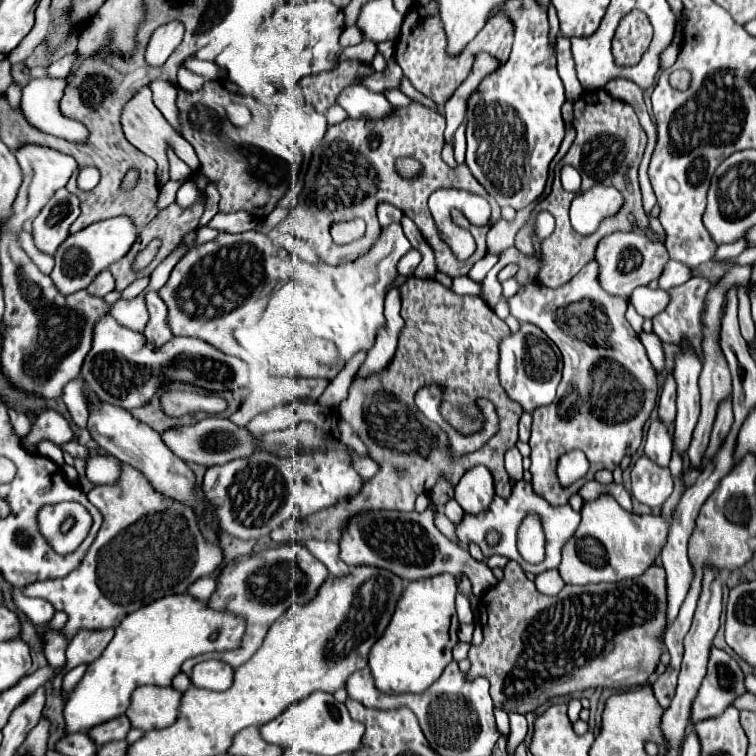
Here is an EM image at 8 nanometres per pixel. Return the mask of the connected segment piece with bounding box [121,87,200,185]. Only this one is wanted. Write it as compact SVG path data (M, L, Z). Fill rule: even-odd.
M145 87L141 89L123 109L121 115L121 123L123 123L123 133L125 137L131 141L133 147L137 147L139 151L143 151L145 155L149 155L151 159L155 159L157 167L157 179L159 183L167 183L169 181L169 159L167 159L167 151L173 151L181 161L185 161L191 170L197 171L200 166L199 159L193 151L193 147L167 123L167 119L161 115L161 111L155 107L153 99L151 99L151 89Z

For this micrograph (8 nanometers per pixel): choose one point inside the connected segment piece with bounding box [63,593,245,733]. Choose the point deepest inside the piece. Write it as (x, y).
(148, 647)

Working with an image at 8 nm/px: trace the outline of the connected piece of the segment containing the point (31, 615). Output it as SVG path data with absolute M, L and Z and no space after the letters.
M19 589L11 591L15 607L25 613L27 619L31 619L35 625L47 625L47 621L53 617L53 607L45 599L29 599Z

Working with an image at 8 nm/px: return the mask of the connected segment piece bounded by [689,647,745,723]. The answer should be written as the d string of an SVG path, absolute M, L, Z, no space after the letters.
M711 647L707 675L691 705L691 723L721 715L725 707L729 707L733 699L743 693L743 671L739 669L737 661L725 651Z

